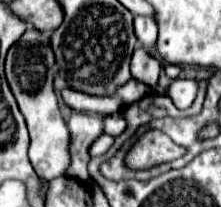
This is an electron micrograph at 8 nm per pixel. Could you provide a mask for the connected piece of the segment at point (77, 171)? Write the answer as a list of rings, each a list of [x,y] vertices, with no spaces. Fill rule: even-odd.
[[[72,113],[68,119],[70,129],[70,169],[66,169],[66,177],[74,177],[76,181],[90,181],[88,175],[88,147],[90,143],[102,135],[102,117],[90,113]]]

